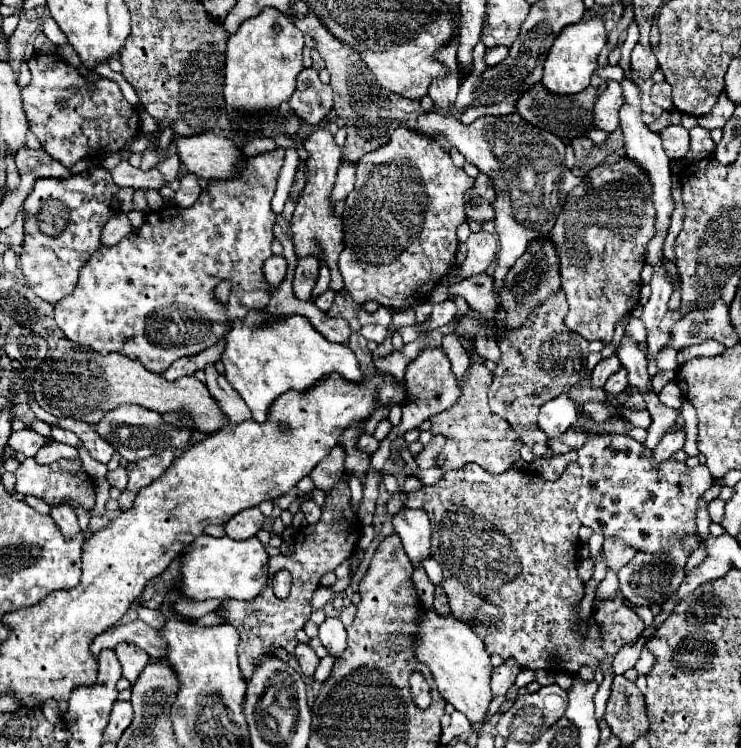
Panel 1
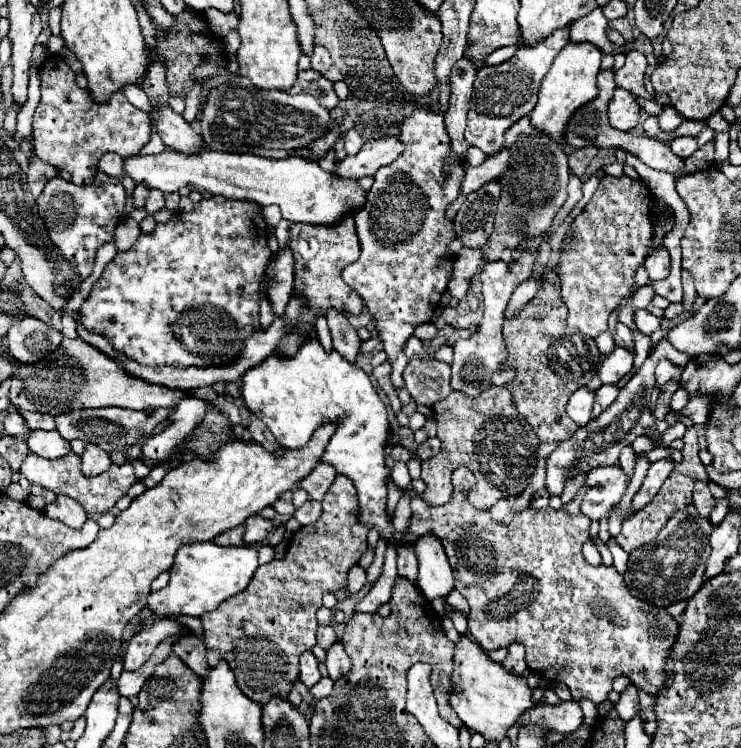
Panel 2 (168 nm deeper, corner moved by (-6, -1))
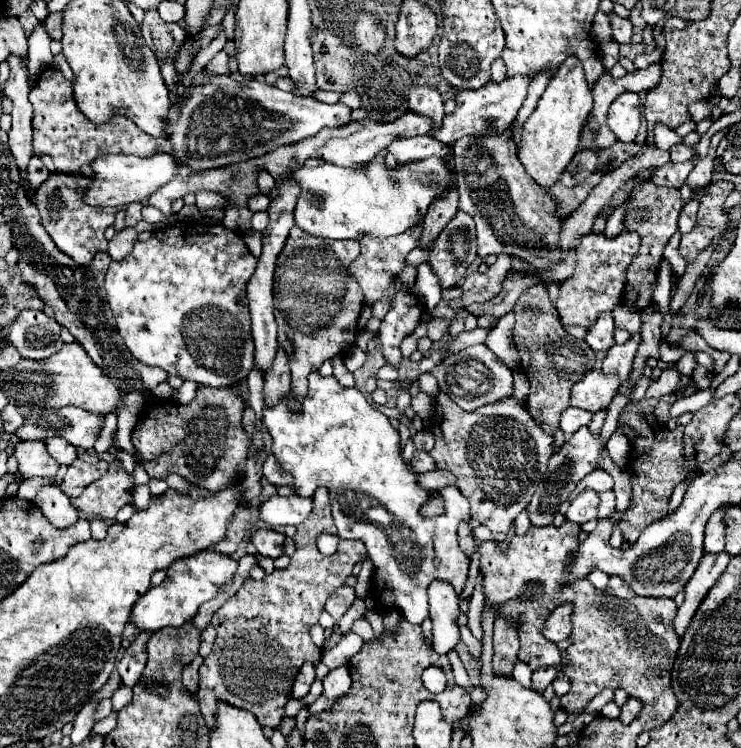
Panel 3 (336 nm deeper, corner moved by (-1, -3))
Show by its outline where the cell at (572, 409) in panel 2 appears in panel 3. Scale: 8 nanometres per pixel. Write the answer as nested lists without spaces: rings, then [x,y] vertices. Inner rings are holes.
[[[592,369],[572,387],[570,405],[590,413],[598,413],[600,409],[608,409],[610,401],[618,395],[620,385],[622,381],[616,373],[604,375],[602,371]]]

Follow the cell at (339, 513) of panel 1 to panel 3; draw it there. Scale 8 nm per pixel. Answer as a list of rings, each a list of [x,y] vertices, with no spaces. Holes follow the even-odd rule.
[[[318,487],[312,501],[314,509],[308,521],[296,527],[296,553],[290,567],[274,571],[262,581],[246,579],[240,591],[212,615],[218,637],[212,653],[200,667],[200,689],[196,693],[200,713],[210,731],[214,729],[218,701],[246,709],[254,713],[262,727],[276,729],[284,717],[284,705],[290,699],[290,687],[300,667],[304,663],[316,665],[322,659],[322,649],[314,645],[310,627],[318,623],[326,599],[346,583],[352,567],[364,561],[366,547],[362,541],[340,541],[334,555],[322,555],[316,549],[316,537],[322,531],[336,535],[326,487]]]

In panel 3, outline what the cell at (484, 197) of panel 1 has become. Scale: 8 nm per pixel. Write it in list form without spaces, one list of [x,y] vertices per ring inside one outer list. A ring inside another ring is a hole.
[[[458,211],[456,219],[446,225],[446,231],[442,231],[428,257],[428,265],[434,275],[438,275],[442,289],[456,287],[460,283],[470,263],[474,261],[474,253],[474,221],[466,213]]]

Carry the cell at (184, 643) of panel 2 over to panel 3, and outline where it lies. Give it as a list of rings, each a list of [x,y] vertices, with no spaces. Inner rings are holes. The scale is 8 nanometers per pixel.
[[[196,657],[194,663],[190,663],[190,667],[184,667],[182,675],[184,675],[184,687],[190,691],[190,693],[196,693],[198,691],[198,669],[202,665],[202,657]]]

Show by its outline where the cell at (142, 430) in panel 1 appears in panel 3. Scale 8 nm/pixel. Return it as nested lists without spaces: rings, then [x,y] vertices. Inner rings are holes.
[[[68,405],[60,409],[34,409],[28,417],[24,417],[24,423],[16,429],[16,437],[20,441],[30,439],[48,439],[48,437],[64,437],[70,445],[90,451],[98,439],[98,431],[104,423],[104,417],[90,415],[88,411],[82,411],[80,407]]]

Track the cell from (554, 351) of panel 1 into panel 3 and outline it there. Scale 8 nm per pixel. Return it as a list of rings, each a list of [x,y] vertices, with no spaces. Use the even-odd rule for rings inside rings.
[[[542,283],[522,293],[522,297],[514,305],[514,315],[514,343],[520,353],[522,371],[530,381],[526,409],[546,433],[554,433],[554,429],[558,427],[560,411],[568,407],[572,385],[578,383],[578,379],[582,379],[582,375],[586,375],[586,371],[596,365],[596,355],[584,339],[574,339],[562,329],[556,307],[550,303],[546,285]]]

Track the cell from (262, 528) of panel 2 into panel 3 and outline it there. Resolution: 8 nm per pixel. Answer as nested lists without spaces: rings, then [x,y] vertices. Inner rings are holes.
[[[258,529],[250,537],[256,551],[262,557],[270,557],[270,559],[278,559],[284,553],[284,539],[286,537],[282,533],[276,533],[274,529]]]

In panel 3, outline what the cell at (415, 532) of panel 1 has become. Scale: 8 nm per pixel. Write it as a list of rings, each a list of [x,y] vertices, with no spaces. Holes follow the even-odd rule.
[[[442,581],[430,585],[428,597],[430,597],[430,619],[434,623],[432,649],[438,655],[446,655],[460,641],[460,629],[456,625],[456,619],[460,615],[458,599],[454,599],[454,591],[450,591],[450,587],[446,587],[446,583]]]

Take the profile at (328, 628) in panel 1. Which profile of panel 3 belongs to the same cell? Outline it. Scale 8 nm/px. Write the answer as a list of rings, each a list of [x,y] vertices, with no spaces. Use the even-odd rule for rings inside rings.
[[[338,667],[338,671],[330,671],[330,675],[322,683],[324,683],[324,693],[322,693],[322,697],[318,697],[318,701],[314,705],[308,707],[310,715],[328,711],[340,697],[344,697],[348,693],[350,683],[352,683],[348,667]]]

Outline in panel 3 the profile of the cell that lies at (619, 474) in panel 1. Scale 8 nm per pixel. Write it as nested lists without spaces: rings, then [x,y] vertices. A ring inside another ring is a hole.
[[[584,491],[582,495],[578,495],[572,505],[568,507],[566,511],[566,519],[570,523],[586,523],[586,521],[592,521],[596,519],[596,513],[598,513],[598,493],[594,491]]]

